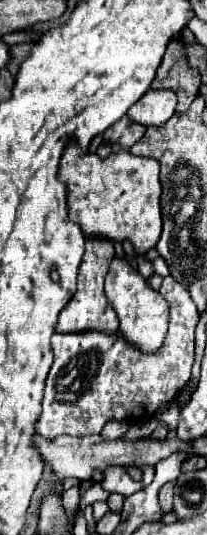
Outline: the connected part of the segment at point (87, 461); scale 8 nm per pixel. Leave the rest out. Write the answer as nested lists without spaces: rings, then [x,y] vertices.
[[[34,434],[34,446],[38,448],[42,460],[52,468],[52,474],[56,476],[58,482],[64,482],[64,478],[74,476],[78,480],[90,480],[92,478],[92,470],[104,470],[106,466],[126,466],[126,464],[134,464],[134,466],[142,466],[142,464],[150,464],[154,466],[158,460],[174,454],[176,450],[188,450],[186,442],[180,442],[178,438],[174,440],[152,440],[152,438],[142,438],[136,442],[124,442],[114,440],[114,442],[106,442],[100,436],[84,436],[84,438],[76,438],[76,436],[56,436],[54,440],[46,440],[40,434]]]

